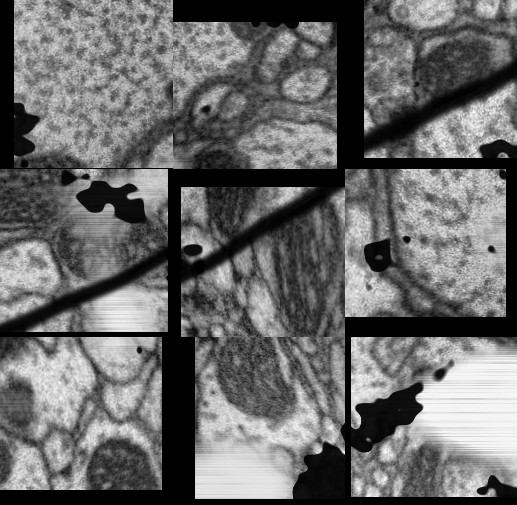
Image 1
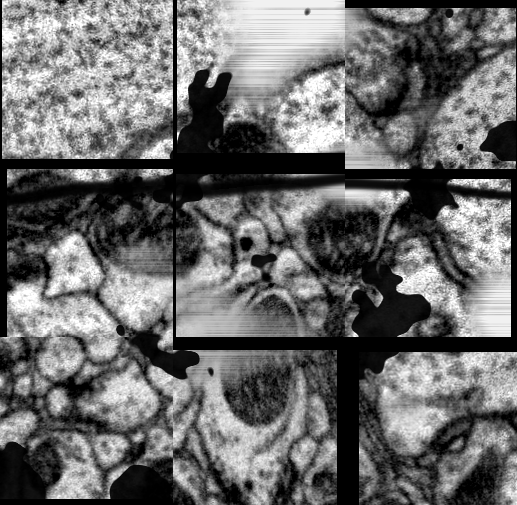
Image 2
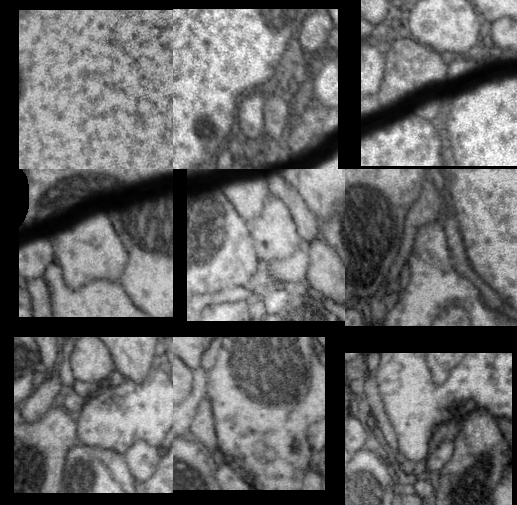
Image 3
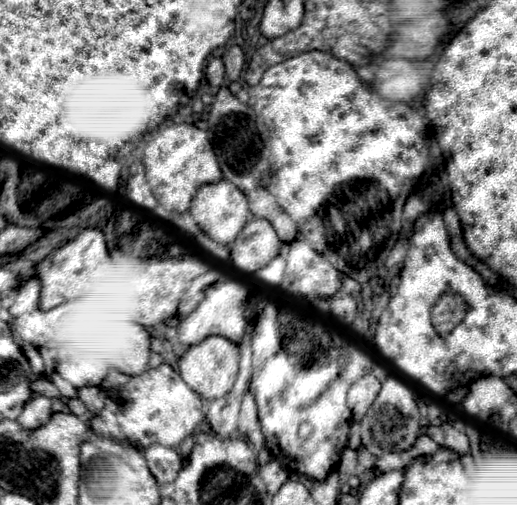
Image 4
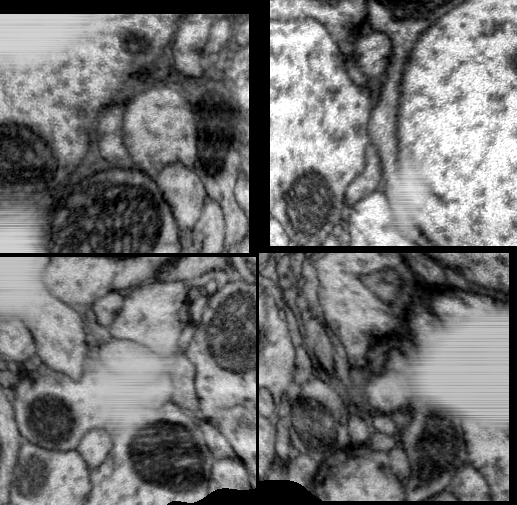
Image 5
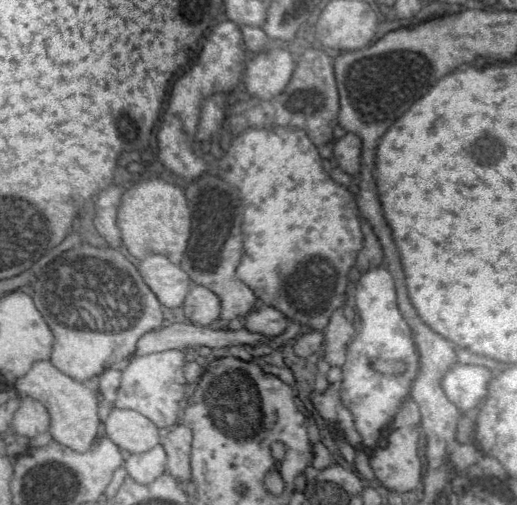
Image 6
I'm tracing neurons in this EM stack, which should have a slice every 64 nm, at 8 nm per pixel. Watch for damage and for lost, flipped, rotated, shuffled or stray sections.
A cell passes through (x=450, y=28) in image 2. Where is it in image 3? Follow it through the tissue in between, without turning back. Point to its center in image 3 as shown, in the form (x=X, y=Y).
(x=507, y=33)

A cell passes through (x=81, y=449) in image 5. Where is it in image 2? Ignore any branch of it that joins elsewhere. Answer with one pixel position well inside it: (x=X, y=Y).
(x=111, y=449)

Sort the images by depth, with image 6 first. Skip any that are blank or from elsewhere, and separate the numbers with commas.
6, 5, 1, 3, 4, 2

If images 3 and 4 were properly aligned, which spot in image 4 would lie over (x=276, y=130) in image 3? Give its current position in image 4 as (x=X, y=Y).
(x=236, y=74)

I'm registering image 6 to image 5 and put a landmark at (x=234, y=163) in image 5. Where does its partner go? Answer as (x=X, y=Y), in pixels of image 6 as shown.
(x=232, y=249)

